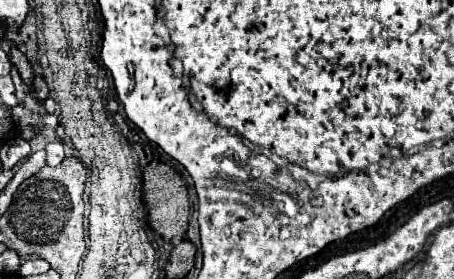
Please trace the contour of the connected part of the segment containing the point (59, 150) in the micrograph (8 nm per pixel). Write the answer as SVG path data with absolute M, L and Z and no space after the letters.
M55 141L55 143L49 143L45 149L47 149L47 165L57 167L65 157L65 145L61 141Z

